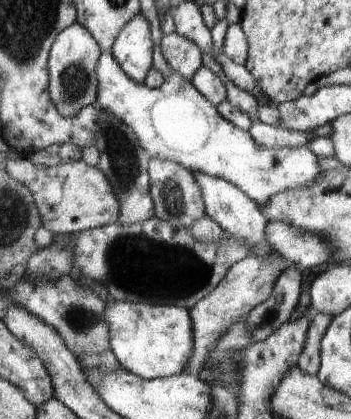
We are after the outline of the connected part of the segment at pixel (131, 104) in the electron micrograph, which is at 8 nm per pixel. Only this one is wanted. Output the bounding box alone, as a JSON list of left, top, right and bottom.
[95,51,322,207]

